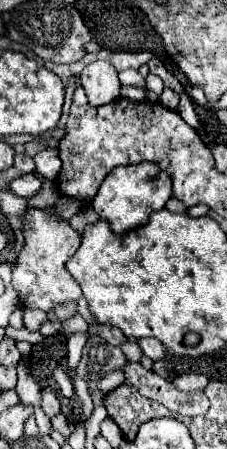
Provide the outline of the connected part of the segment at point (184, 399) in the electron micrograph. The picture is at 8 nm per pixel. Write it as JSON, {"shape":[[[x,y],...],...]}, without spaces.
{"shape":[[[137,362],[125,364],[125,382],[135,386],[145,398],[151,398],[171,412],[181,416],[201,416],[209,410],[209,400],[203,390],[181,392],[169,380],[161,378],[157,372],[143,368]]]}

